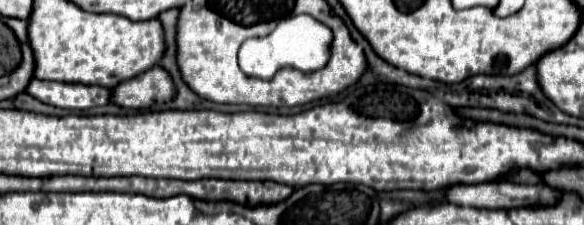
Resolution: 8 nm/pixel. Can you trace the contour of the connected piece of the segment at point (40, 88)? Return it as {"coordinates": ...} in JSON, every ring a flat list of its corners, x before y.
{"coordinates":[[32,79,26,87,26,93,42,103,62,109,90,109,110,103,110,89,88,87,80,83,72,85,72,83]]}

